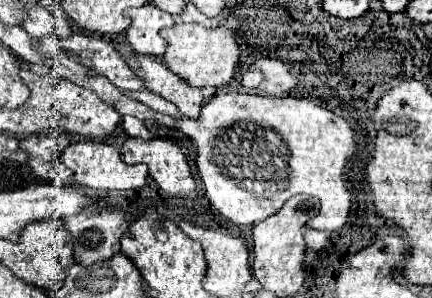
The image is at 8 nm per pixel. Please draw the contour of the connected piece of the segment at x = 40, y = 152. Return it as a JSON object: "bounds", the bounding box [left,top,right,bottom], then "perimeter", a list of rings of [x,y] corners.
{"bounds":[19,133,73,179],"perimeter":[[[33,133],[33,135],[23,137],[21,143],[19,143],[19,147],[29,153],[29,165],[31,165],[31,169],[33,169],[35,175],[39,175],[39,177],[43,177],[43,179],[67,179],[67,177],[71,177],[73,173],[71,173],[71,169],[59,165],[59,153],[61,153],[69,143],[71,143],[71,141],[69,141],[65,135],[57,137],[57,133]]]}

